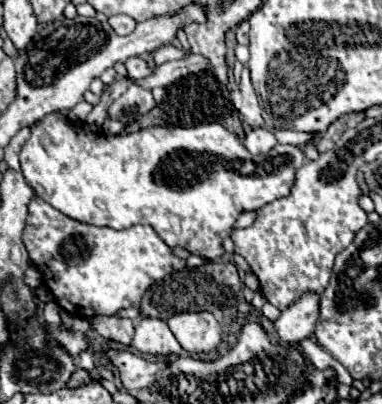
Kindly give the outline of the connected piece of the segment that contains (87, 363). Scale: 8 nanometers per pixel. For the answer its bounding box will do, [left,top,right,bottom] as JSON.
[75,348,95,372]

